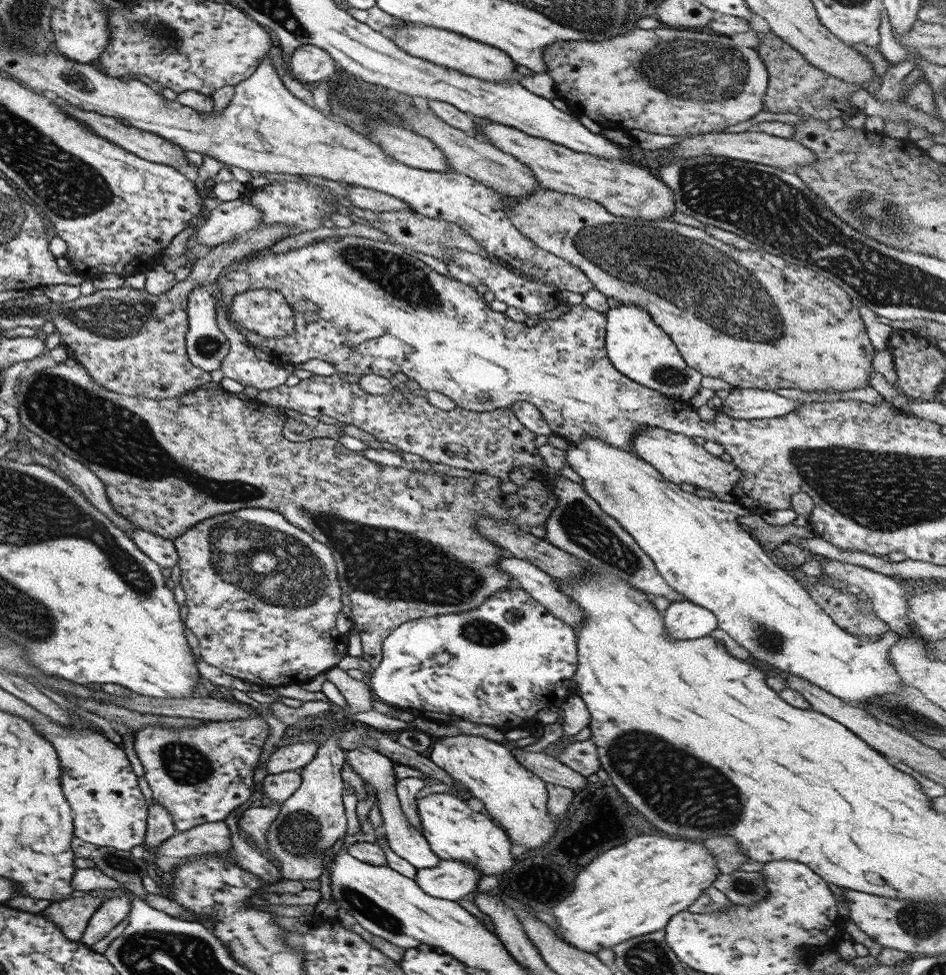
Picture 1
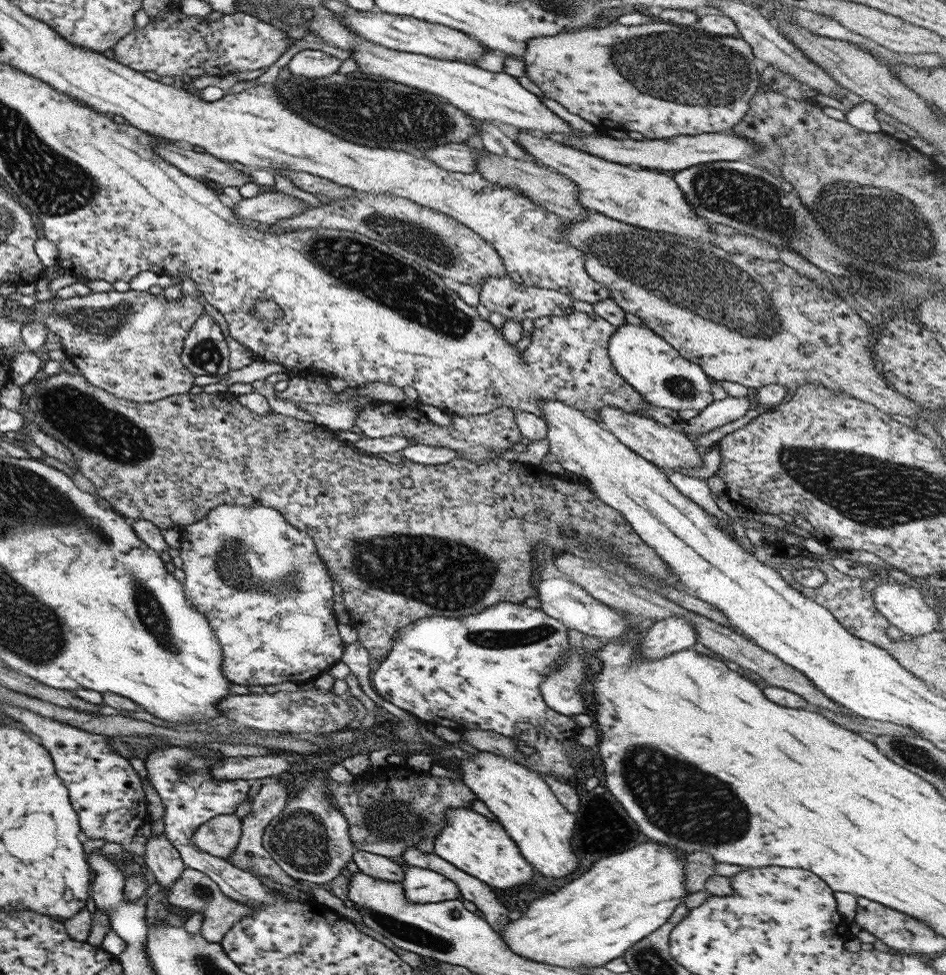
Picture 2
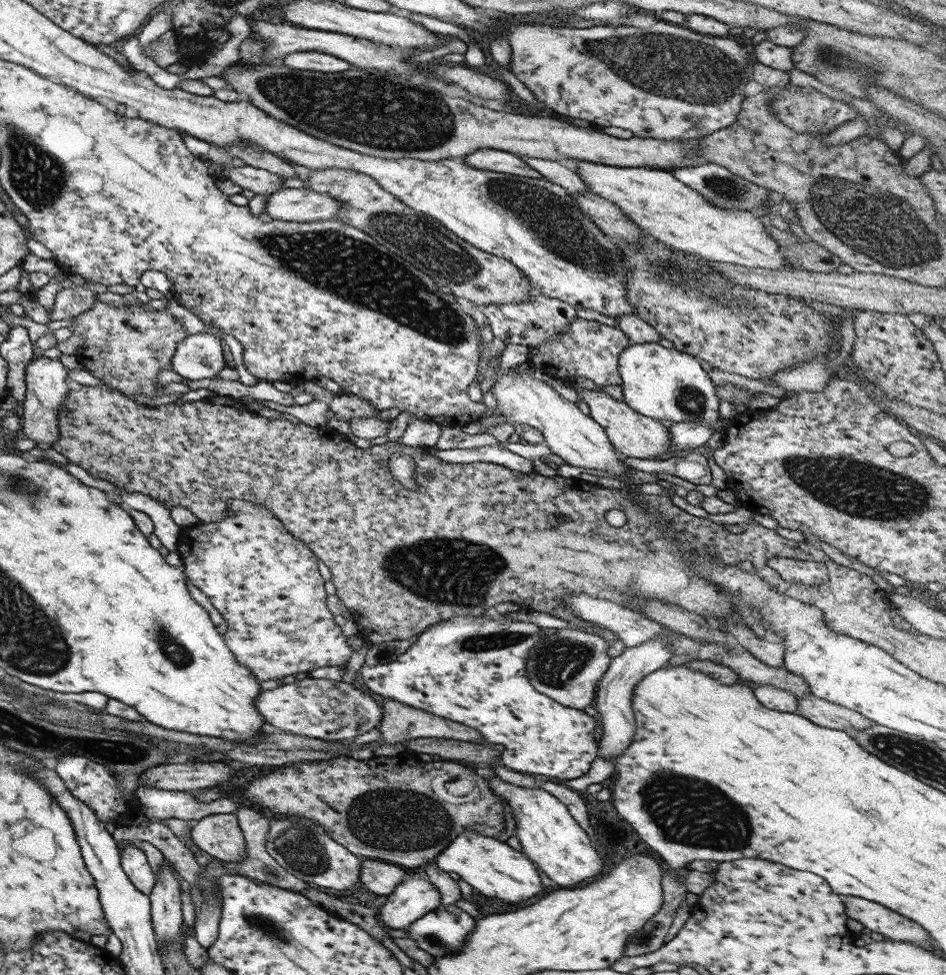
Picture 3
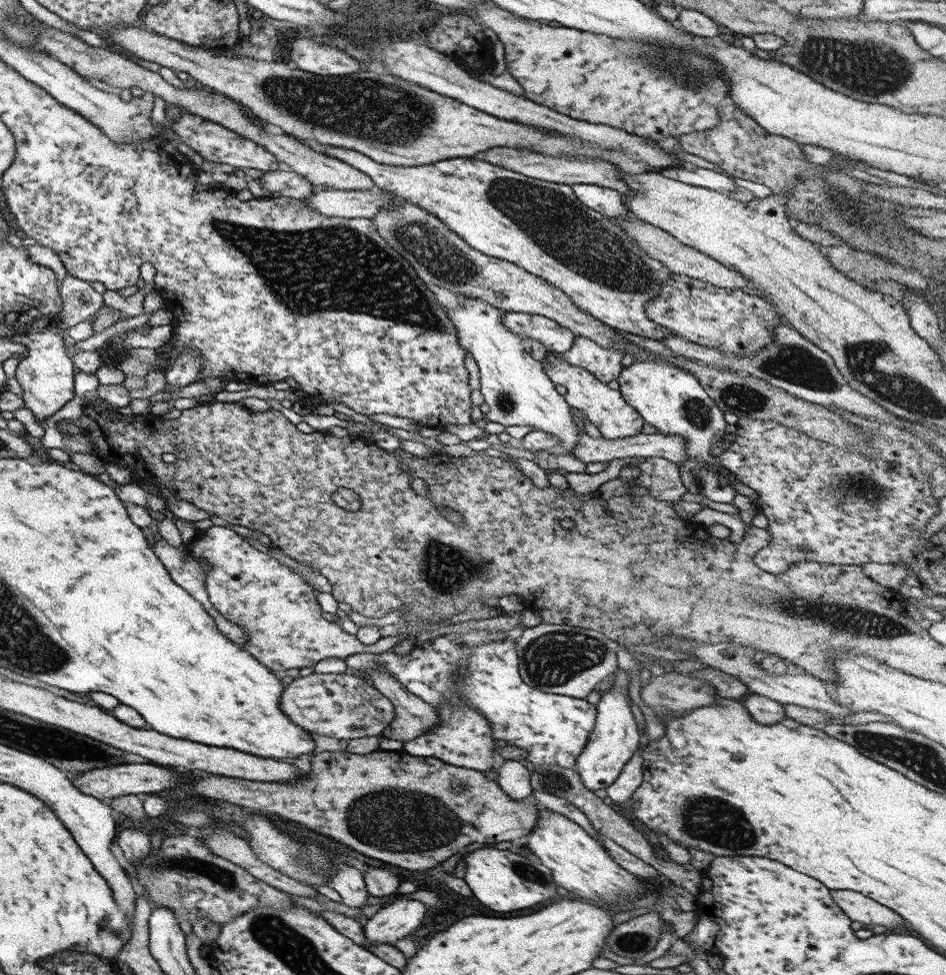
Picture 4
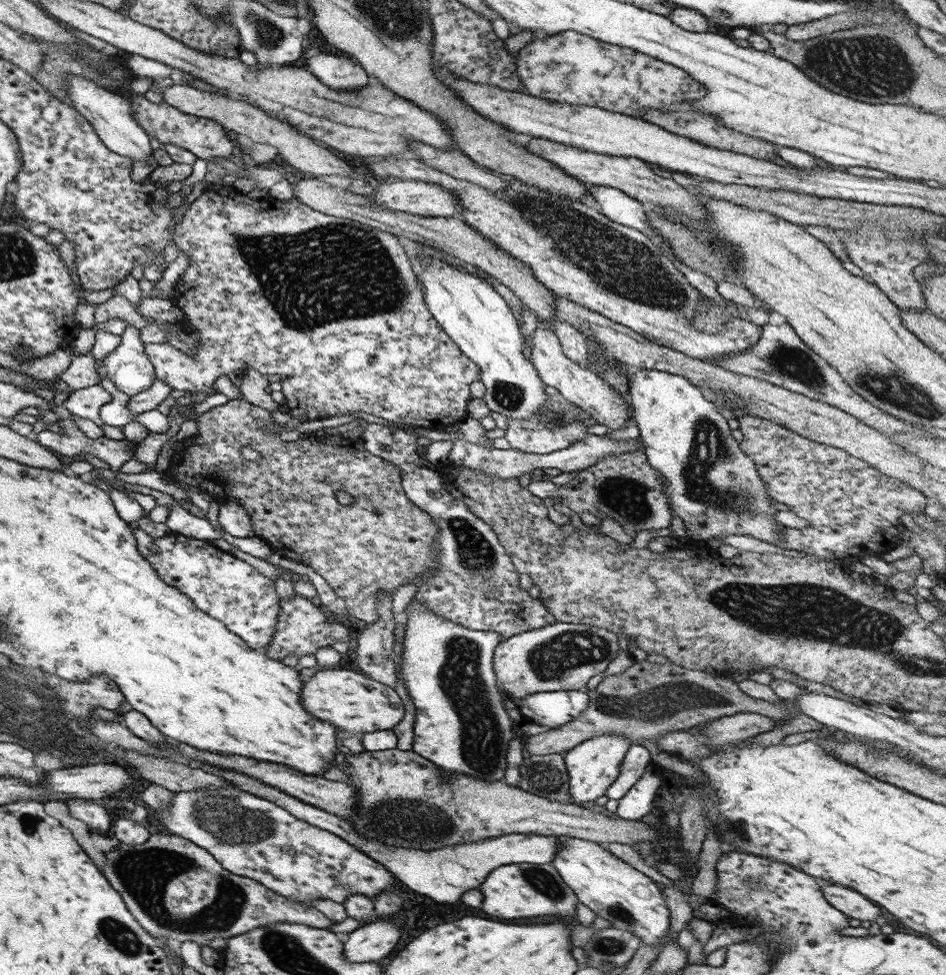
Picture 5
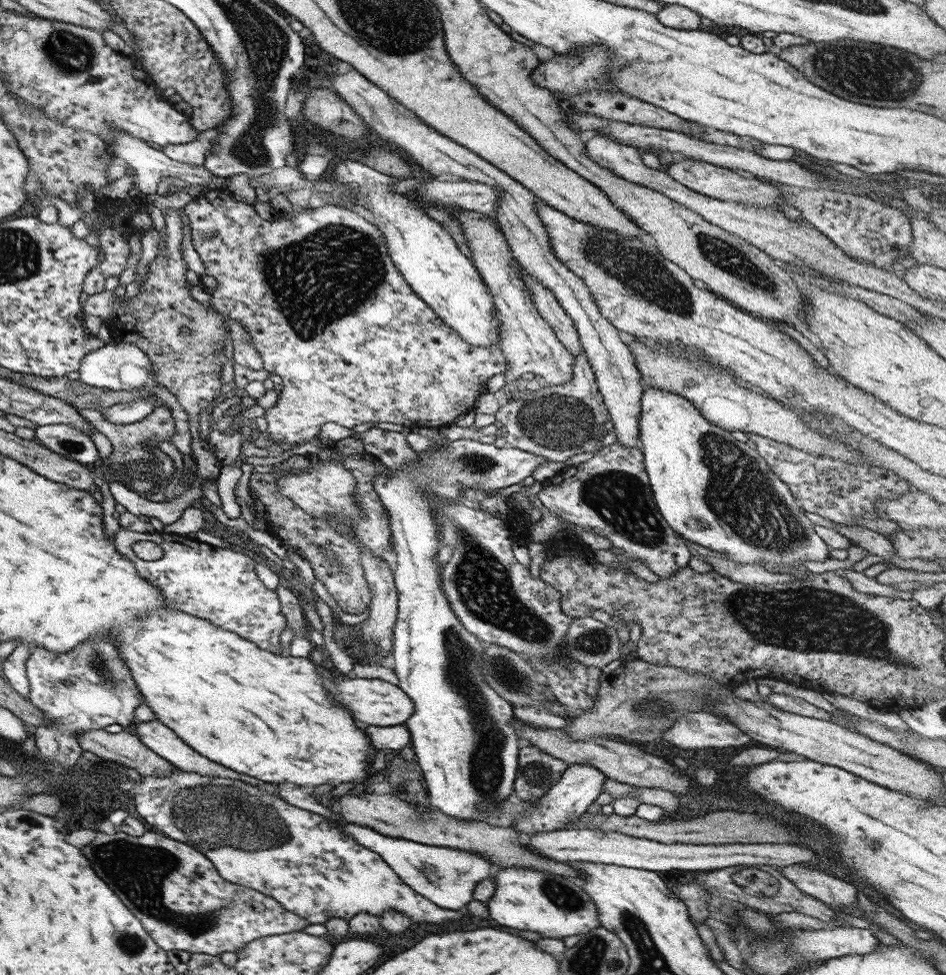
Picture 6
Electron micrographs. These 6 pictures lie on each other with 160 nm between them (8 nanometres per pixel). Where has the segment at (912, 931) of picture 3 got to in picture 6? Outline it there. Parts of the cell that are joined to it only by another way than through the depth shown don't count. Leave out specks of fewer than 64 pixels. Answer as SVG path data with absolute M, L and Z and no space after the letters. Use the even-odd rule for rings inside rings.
M799 863L782 867L781 873L803 894L807 894L830 906L856 904L856 888L850 883L815 869L803 867Z

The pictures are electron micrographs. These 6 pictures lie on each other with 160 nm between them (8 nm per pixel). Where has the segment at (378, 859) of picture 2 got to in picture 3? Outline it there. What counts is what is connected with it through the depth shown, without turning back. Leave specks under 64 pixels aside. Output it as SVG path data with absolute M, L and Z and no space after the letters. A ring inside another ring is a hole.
M361 859L358 880L365 889L384 899L407 876L407 871L378 859Z

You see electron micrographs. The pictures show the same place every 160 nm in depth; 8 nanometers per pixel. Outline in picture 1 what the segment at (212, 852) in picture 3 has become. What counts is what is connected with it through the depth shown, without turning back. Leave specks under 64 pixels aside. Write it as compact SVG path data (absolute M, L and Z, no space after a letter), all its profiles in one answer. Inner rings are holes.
M223 821L206 822L167 837L156 846L156 856L202 855L218 853L232 846L229 829Z

